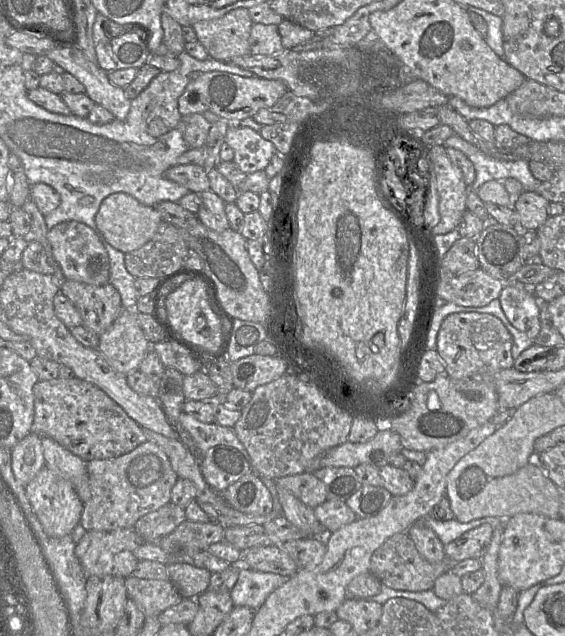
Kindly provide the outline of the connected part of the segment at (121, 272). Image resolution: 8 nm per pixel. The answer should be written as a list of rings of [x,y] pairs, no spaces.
[[[100,233],[99,238],[109,256],[109,283],[111,283],[119,292],[123,308],[134,309],[141,296],[138,295],[134,286],[135,277],[125,266],[125,253],[110,245]]]

